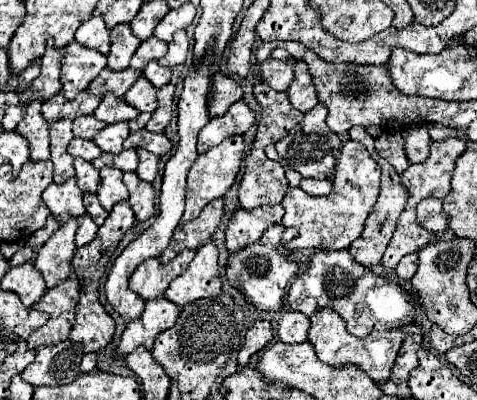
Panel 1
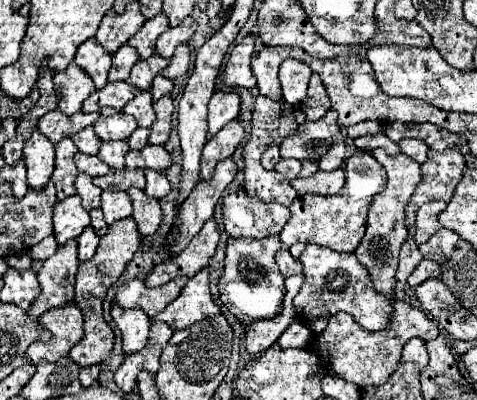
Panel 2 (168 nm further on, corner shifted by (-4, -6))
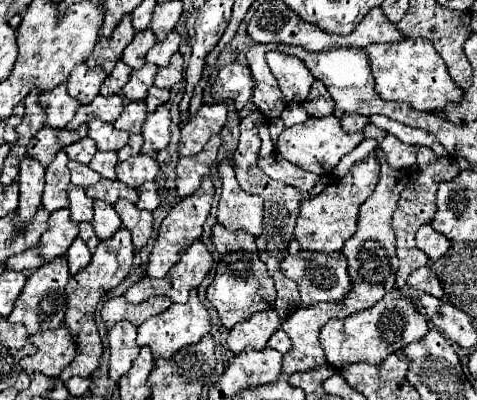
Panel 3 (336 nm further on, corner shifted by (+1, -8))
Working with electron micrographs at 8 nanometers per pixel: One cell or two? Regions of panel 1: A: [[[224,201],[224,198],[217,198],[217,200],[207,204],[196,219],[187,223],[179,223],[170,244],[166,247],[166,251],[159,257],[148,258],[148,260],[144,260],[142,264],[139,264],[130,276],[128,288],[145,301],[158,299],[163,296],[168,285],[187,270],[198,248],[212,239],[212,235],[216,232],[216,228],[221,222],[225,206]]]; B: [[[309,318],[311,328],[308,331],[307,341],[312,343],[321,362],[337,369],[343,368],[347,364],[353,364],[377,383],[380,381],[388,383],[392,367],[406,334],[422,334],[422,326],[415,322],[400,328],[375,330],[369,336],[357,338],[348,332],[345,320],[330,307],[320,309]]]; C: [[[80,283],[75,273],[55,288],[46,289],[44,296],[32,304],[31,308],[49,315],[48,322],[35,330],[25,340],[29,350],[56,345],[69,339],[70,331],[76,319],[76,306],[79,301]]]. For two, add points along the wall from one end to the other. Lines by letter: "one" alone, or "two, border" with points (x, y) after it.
A: two, border (195, 251), (183, 249), (164, 264), (159, 261), (159, 257)
B: one
C: one

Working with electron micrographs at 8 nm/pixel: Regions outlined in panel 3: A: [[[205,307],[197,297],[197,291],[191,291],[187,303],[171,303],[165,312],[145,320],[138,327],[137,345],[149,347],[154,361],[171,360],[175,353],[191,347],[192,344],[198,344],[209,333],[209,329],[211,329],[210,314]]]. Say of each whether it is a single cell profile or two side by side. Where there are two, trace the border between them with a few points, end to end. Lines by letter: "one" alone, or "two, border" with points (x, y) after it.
A: one

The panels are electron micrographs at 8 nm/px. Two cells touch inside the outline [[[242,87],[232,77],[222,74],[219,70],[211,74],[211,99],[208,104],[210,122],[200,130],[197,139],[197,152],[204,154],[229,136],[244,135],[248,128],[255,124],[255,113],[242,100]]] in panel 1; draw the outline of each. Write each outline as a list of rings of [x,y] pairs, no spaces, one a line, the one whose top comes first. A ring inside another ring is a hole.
[[[219,70],[211,74],[211,99],[208,104],[211,118],[219,118],[228,112],[230,106],[242,99],[242,87],[232,77]]]
[[[240,99],[230,106],[224,116],[211,118],[210,122],[200,130],[197,152],[204,154],[229,136],[244,135],[248,128],[255,124],[255,120],[255,113]]]

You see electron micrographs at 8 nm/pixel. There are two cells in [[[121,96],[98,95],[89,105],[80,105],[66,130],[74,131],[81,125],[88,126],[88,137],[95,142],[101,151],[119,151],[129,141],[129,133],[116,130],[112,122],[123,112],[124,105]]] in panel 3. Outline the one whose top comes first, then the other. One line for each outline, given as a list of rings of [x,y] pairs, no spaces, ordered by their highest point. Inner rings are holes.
[[[98,95],[89,105],[80,105],[73,119],[66,126],[66,130],[74,131],[81,125],[89,123],[92,118],[99,119],[104,123],[112,123],[123,112],[124,105],[121,96]]]
[[[92,118],[86,125],[88,126],[88,137],[92,138],[98,150],[119,151],[129,141],[129,133],[116,130],[112,123],[104,123]]]

